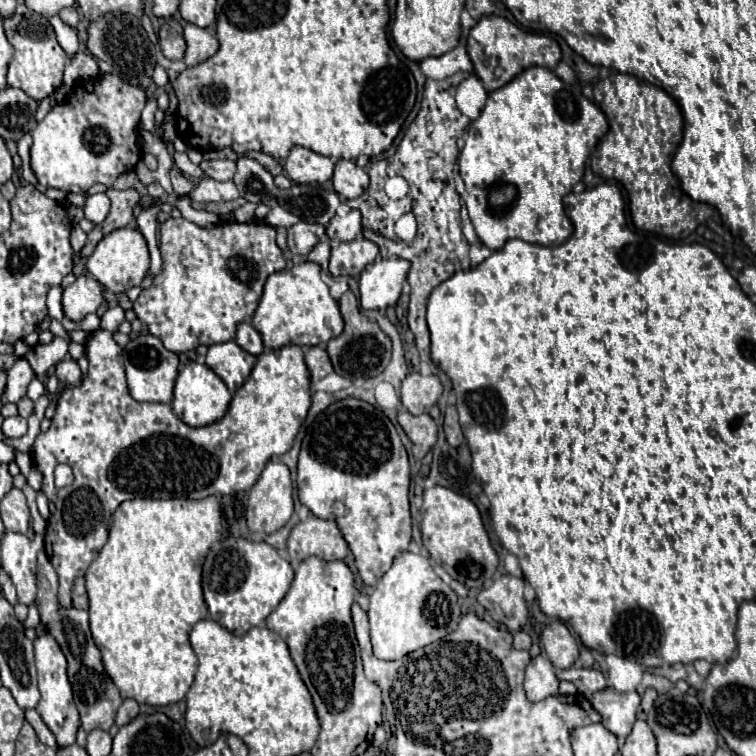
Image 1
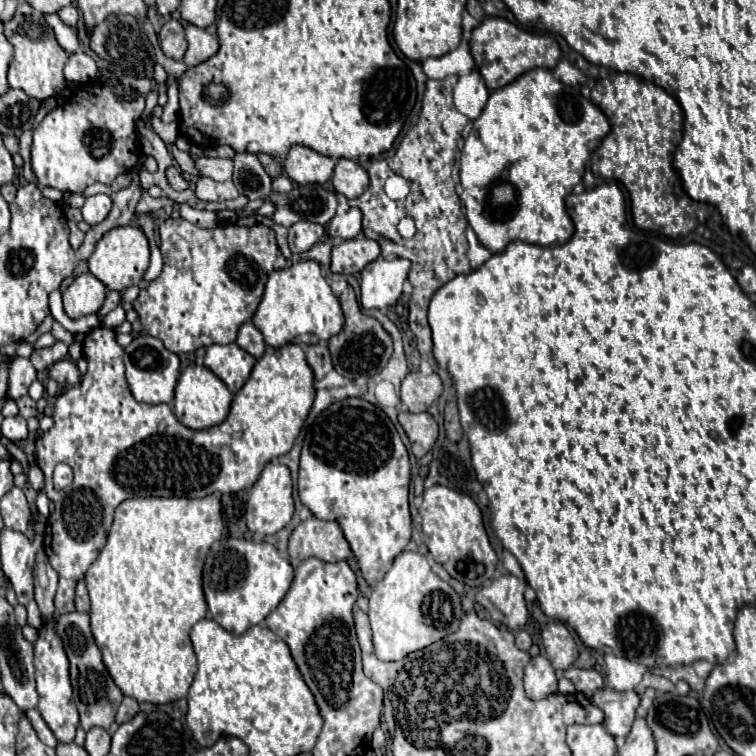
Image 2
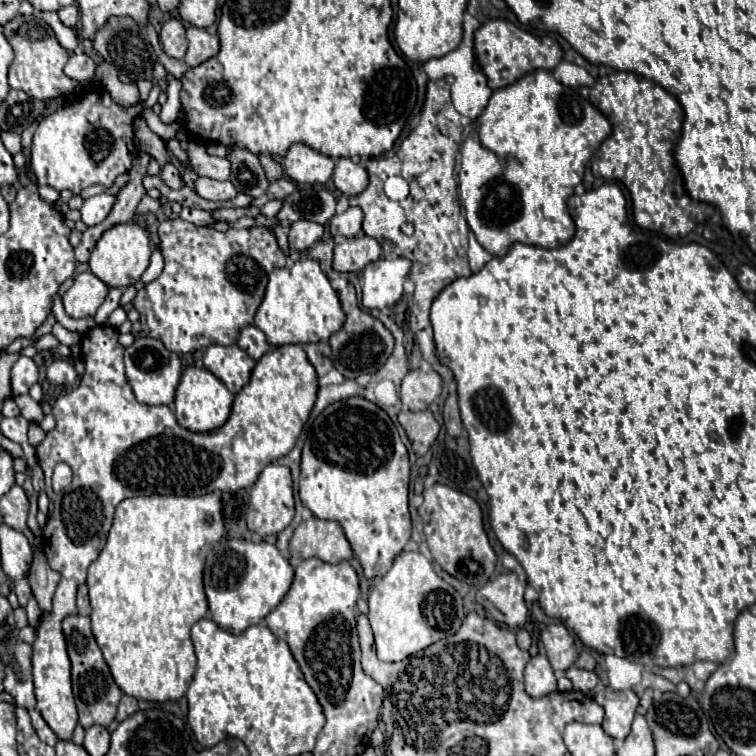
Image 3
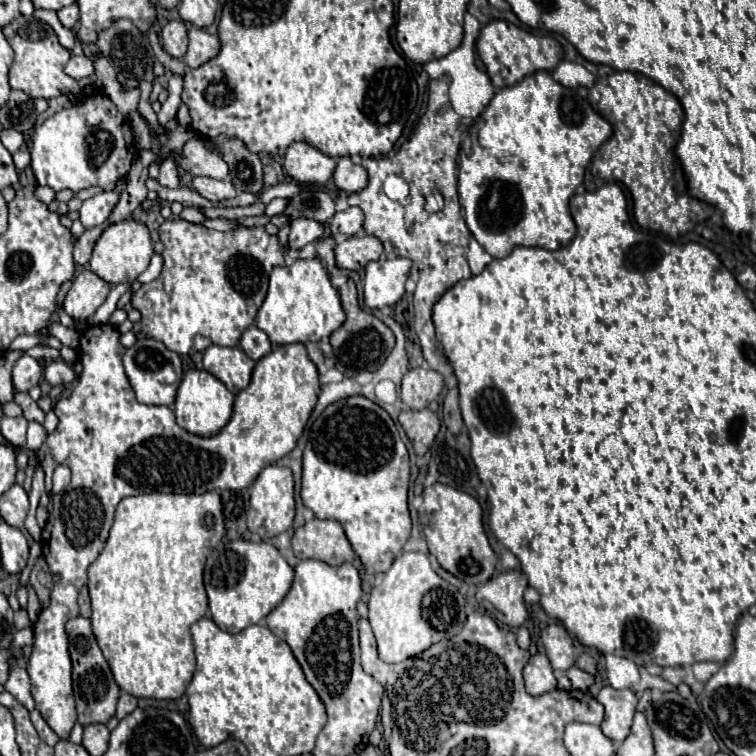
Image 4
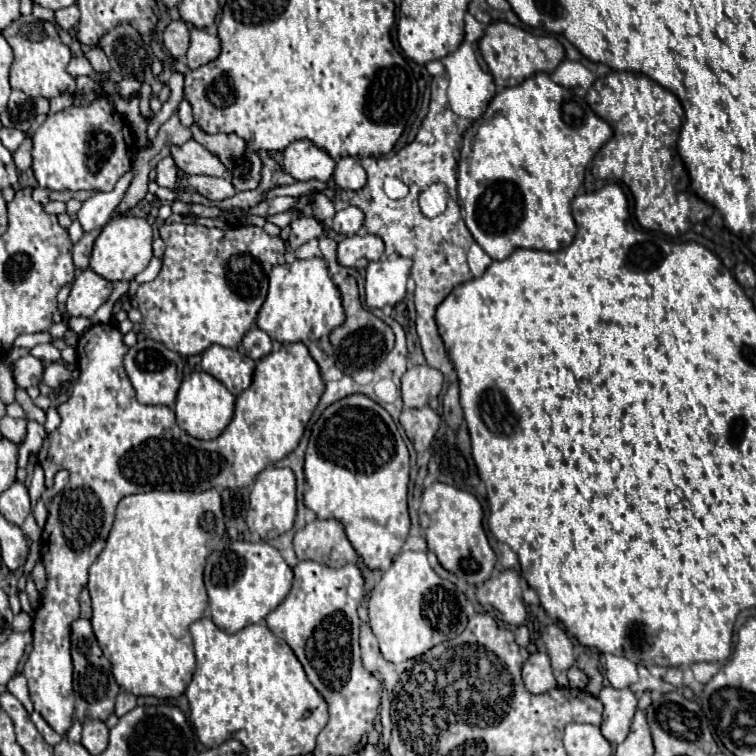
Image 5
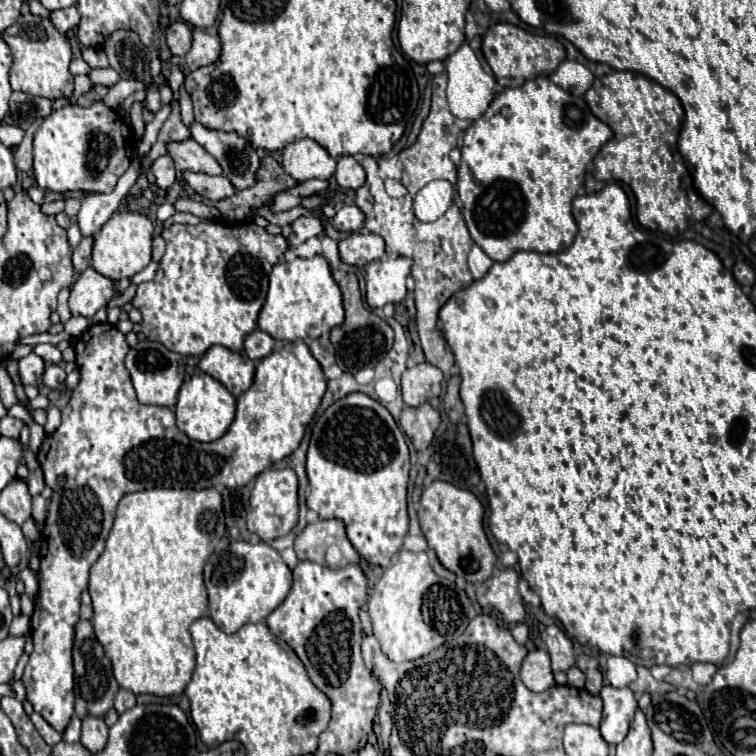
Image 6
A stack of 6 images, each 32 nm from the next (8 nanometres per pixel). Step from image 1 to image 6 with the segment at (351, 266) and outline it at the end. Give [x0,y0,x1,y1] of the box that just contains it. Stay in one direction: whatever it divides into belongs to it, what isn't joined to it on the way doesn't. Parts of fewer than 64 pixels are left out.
[340,232,384,266]

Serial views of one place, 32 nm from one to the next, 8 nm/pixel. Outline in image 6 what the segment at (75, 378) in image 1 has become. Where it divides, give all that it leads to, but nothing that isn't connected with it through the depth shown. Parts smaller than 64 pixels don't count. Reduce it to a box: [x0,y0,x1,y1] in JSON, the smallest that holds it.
[42,364,66,388]

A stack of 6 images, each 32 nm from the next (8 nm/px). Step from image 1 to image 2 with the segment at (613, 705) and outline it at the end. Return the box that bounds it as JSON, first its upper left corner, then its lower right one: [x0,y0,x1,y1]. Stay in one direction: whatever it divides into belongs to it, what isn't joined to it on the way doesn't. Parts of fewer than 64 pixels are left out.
[592,686,640,740]

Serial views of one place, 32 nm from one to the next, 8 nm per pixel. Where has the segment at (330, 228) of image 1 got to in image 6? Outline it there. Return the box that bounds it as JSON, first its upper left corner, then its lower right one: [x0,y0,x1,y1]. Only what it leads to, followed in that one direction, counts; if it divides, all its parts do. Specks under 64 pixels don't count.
[332,204,364,232]

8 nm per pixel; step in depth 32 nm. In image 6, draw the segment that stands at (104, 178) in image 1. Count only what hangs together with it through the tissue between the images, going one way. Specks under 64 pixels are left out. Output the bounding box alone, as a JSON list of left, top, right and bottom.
[34,102,130,192]

